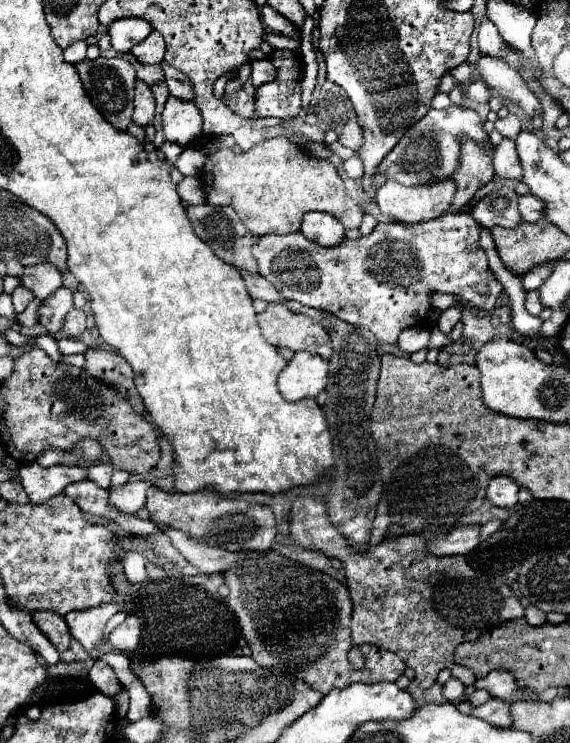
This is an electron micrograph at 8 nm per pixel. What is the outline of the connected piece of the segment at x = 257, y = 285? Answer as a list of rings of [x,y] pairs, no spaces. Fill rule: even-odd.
[[[239,270],[241,278],[247,282],[247,292],[251,298],[261,298],[265,302],[283,302],[285,298],[279,296],[279,292],[273,288],[273,284],[269,284],[261,274],[249,272],[249,270]]]

